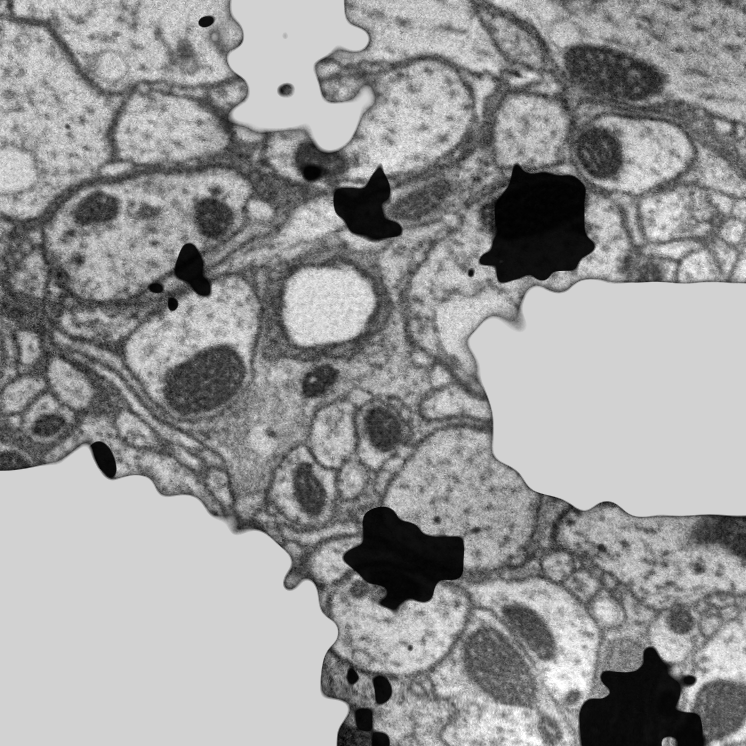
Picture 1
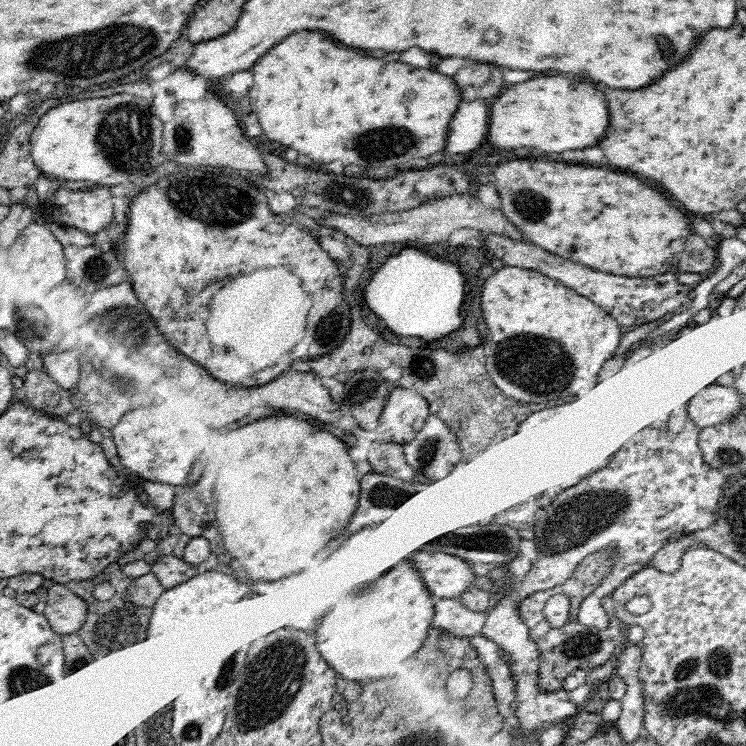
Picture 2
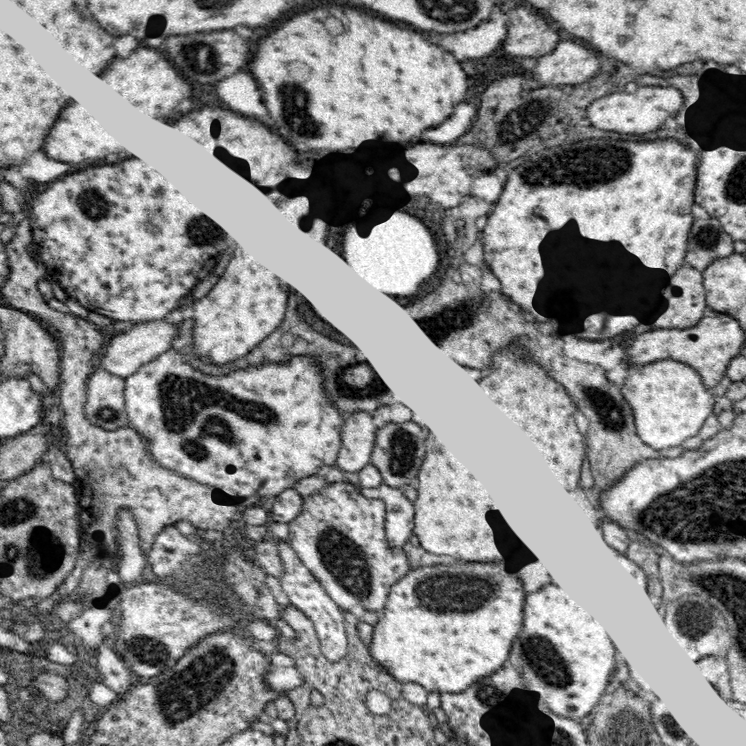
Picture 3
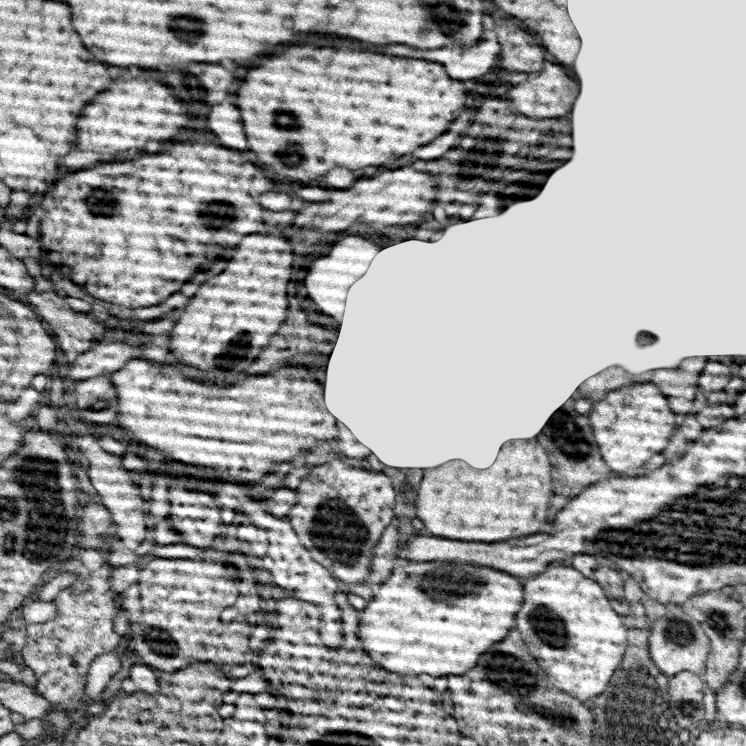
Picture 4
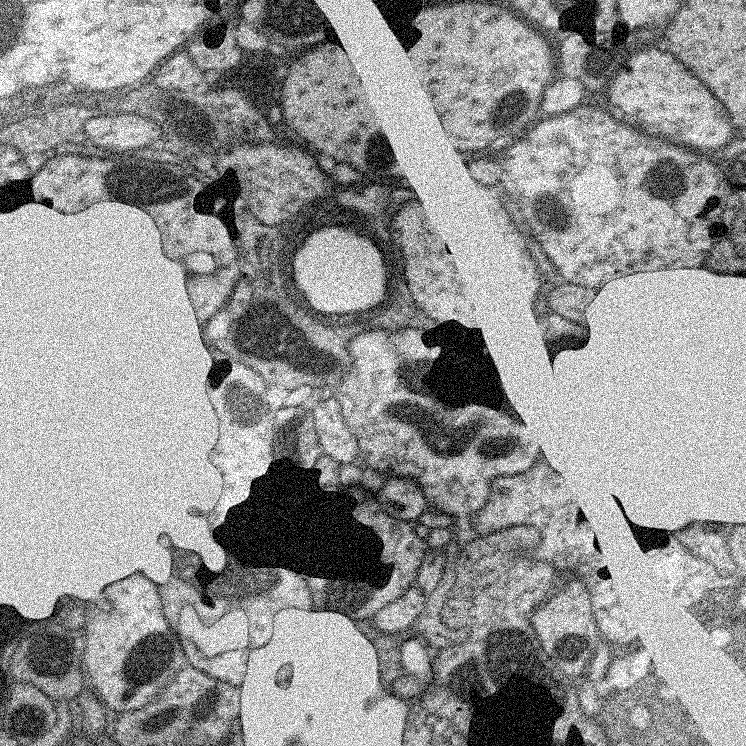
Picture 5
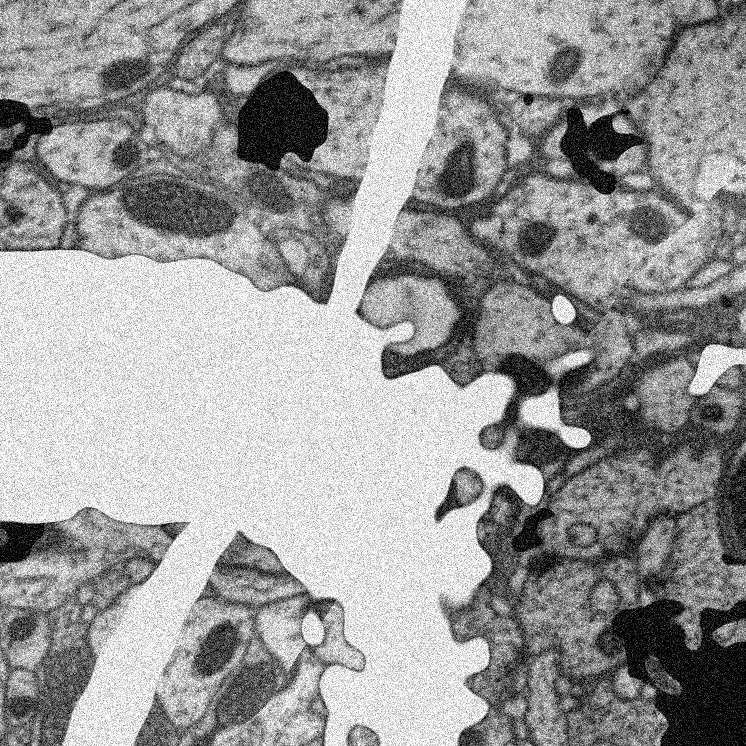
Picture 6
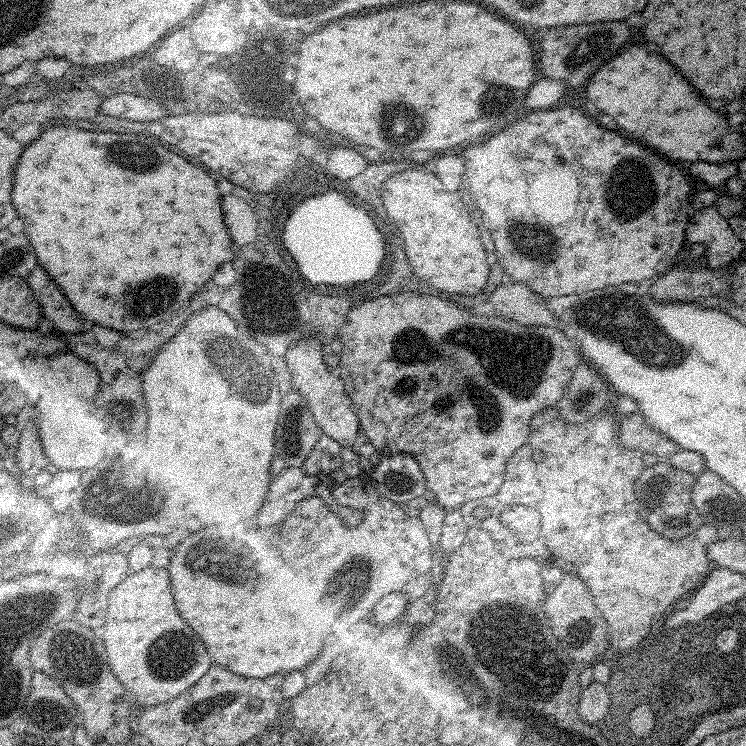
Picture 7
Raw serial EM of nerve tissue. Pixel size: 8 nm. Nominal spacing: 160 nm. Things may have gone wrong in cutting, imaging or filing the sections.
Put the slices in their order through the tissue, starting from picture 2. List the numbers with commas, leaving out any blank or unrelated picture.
2, 1, 6, 4, 3, 5, 7

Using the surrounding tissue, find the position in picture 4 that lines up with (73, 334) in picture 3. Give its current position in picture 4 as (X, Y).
(83, 324)

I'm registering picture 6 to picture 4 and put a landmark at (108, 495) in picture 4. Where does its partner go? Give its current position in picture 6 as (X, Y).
(677, 493)

